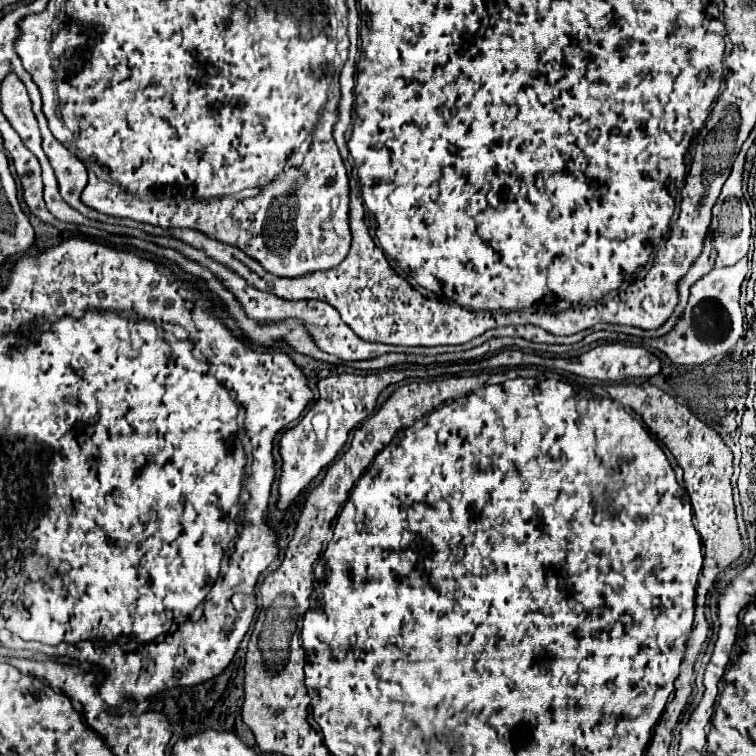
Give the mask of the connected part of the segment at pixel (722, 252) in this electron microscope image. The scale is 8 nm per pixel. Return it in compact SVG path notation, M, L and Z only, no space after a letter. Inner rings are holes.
M710 223L710 229L708 229L708 233L704 237L702 253L690 265L688 273L678 281L678 305L676 305L674 313L672 313L672 317L668 317L668 321L664 325L660 325L658 329L654 329L654 331L642 331L642 329L634 329L634 327L614 327L614 331L626 333L626 335L636 335L636 337L662 337L662 335L666 335L666 331L670 331L670 327L674 327L674 323L682 315L682 307L686 307L690 285L694 281L698 281L698 277L710 273L712 269L720 269L720 267L728 267L728 265L738 263L748 253L748 249L750 249L750 223Z

